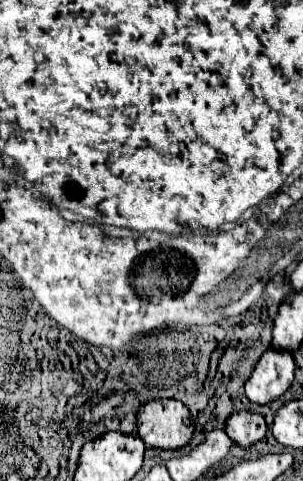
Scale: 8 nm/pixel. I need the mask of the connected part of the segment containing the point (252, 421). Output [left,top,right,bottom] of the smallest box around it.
[225,412,267,448]

